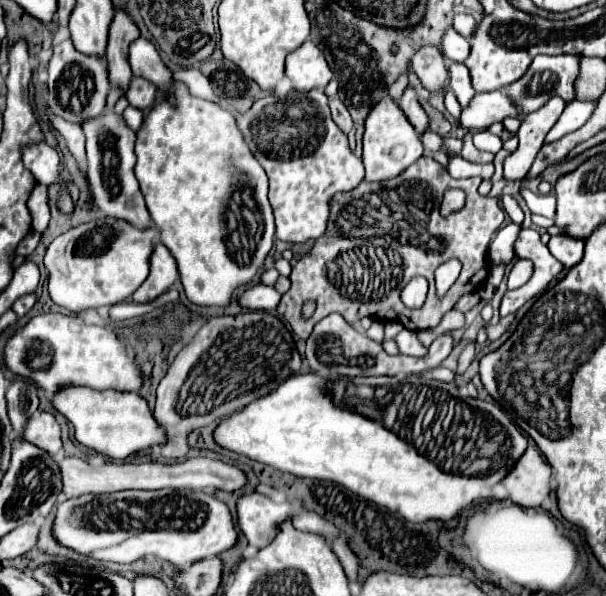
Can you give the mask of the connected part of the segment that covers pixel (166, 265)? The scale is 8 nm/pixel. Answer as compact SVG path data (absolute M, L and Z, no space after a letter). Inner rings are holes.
M157 242L155 250L151 254L151 272L149 272L147 280L135 290L133 300L135 302L153 302L157 296L167 292L177 278L179 278L179 272L177 272L175 258L161 242Z

